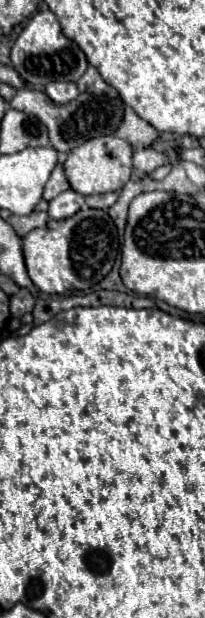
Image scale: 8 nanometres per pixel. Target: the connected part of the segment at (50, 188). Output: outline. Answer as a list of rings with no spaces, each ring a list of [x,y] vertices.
[[[62,153],[56,169],[52,171],[52,175],[50,175],[50,179],[48,179],[46,187],[44,187],[44,199],[46,199],[46,201],[50,201],[50,199],[54,199],[56,195],[60,195],[62,191],[68,191],[68,189],[70,189],[66,177],[64,177],[64,171],[62,171],[62,161],[64,161],[64,159],[66,159],[66,155]]]

